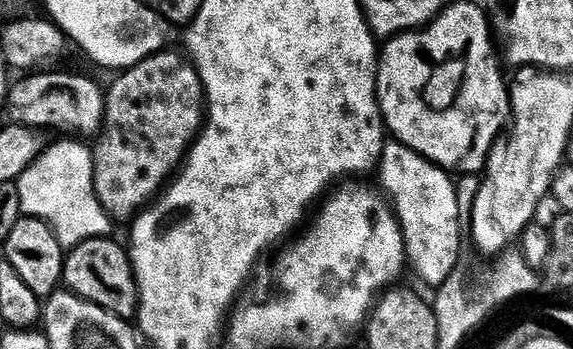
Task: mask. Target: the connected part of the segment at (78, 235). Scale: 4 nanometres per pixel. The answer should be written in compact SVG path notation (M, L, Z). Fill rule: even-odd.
M82 141L59 142L56 146L48 145L43 154L34 162L28 170L19 177L18 188L21 196L21 208L28 218L40 218L51 227L51 231L57 236L64 251L69 252L74 246L81 245L90 238L105 238L112 233L113 219L107 213L107 209L101 204L101 200L95 191L95 155L92 147L82 146Z

